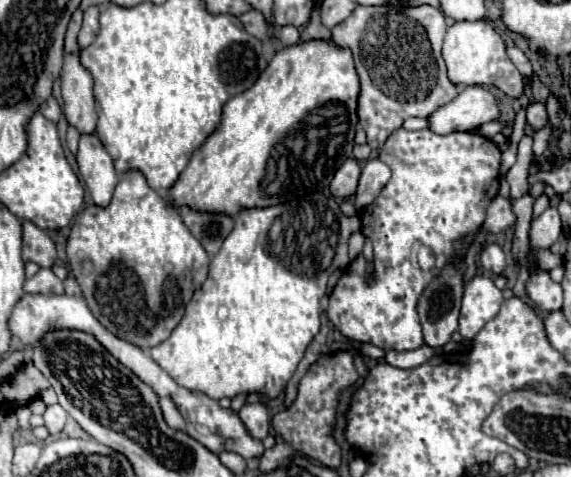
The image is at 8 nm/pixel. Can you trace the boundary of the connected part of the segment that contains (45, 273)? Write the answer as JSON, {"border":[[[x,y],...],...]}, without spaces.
{"border":[[[39,269],[39,273],[25,281],[25,293],[63,293],[63,281],[55,277],[51,269]]]}

